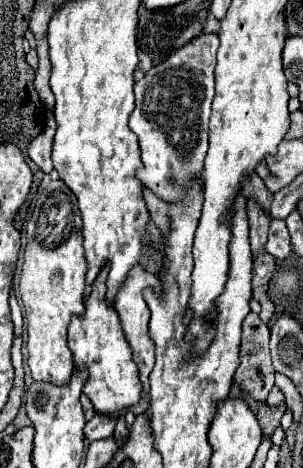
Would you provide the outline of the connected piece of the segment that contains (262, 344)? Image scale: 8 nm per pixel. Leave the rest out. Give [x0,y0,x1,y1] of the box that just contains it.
[235,313,275,401]

